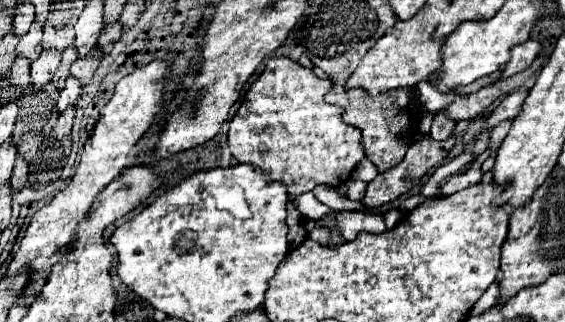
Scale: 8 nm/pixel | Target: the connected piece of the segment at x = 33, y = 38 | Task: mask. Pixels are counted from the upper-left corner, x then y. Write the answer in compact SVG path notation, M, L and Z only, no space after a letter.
M33 24L31 28L29 28L29 32L19 40L19 46L17 46L17 56L23 56L23 58L27 58L27 60L35 60L35 58L39 58L39 54L41 54L41 26L37 26L37 24Z

